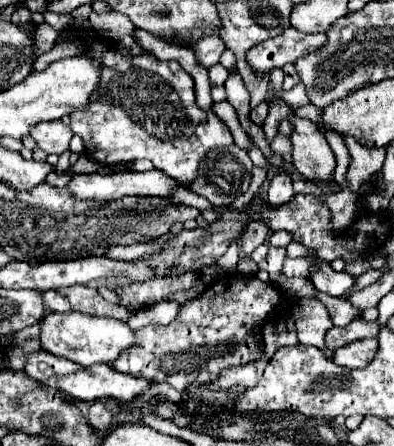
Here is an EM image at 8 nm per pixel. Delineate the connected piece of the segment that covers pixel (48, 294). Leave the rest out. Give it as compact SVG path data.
M44 291L42 295L46 297L46 305L50 305L50 311L58 311L58 313L72 311L72 307L66 301L66 297L62 297L58 291Z

